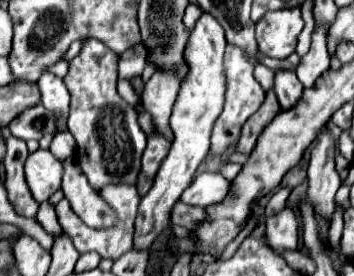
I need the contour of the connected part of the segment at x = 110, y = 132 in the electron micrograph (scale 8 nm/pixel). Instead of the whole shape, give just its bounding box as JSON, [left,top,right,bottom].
[63,44,147,192]

